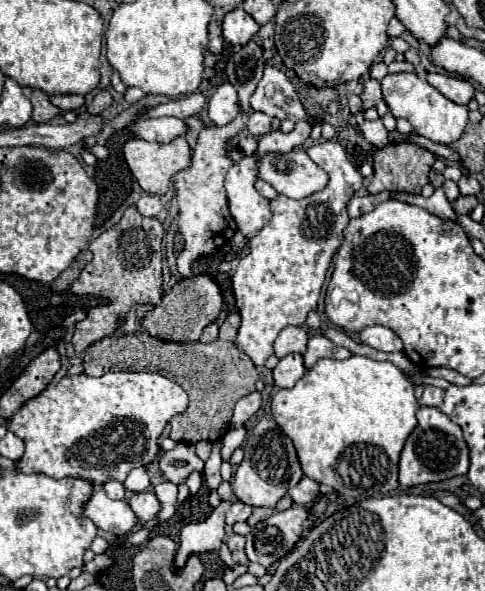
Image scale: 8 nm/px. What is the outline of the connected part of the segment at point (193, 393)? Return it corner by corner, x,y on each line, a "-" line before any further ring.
227,316
219,326
219,338
211,344
179,344
165,342
149,336
147,332
119,334
107,336
93,342
83,356
83,374
87,376
103,376
113,370
131,370
131,372
157,372
173,382
177,382
189,394
189,406
183,414
171,418
171,438
177,442
217,442
225,436
233,406
243,396
255,392
255,382
259,380
255,364
235,348
233,340
237,334
241,318

